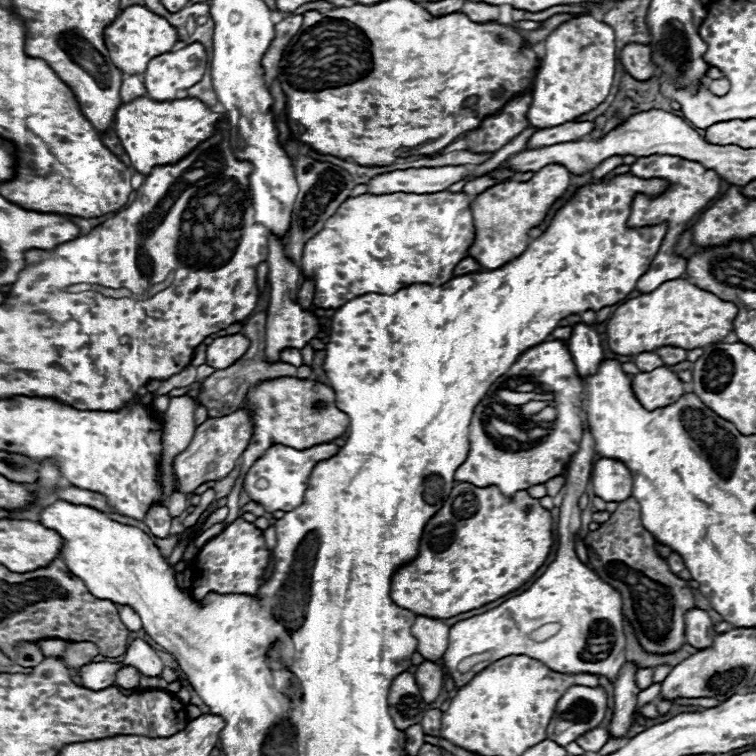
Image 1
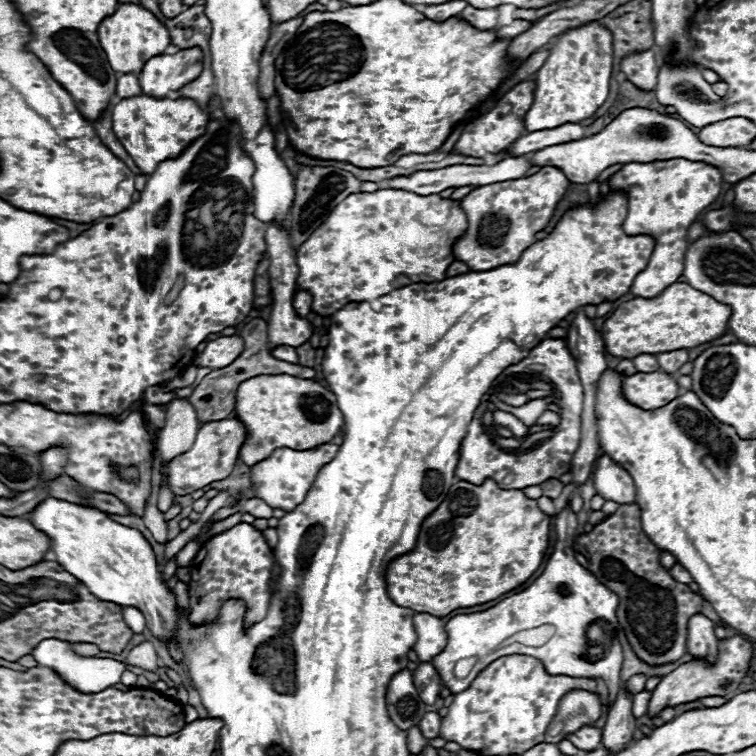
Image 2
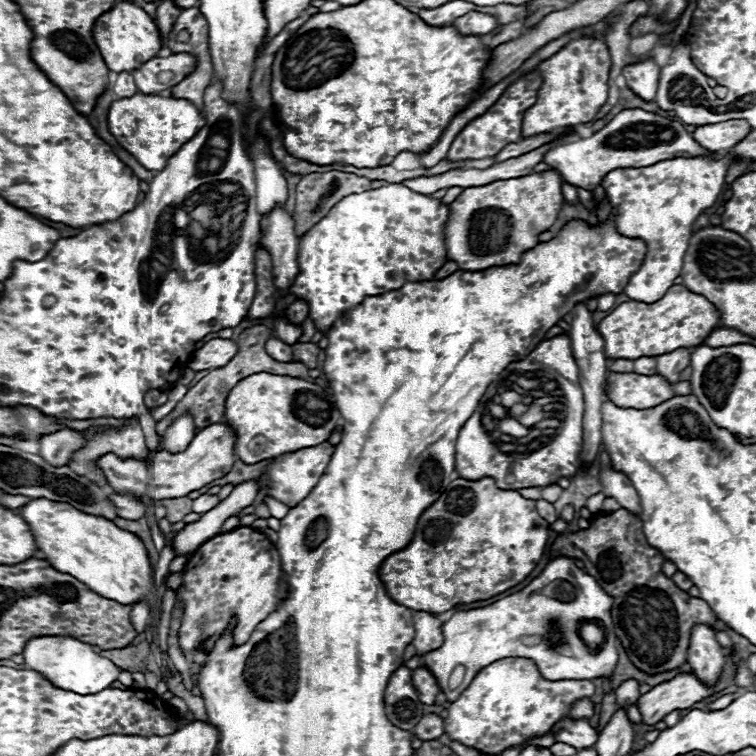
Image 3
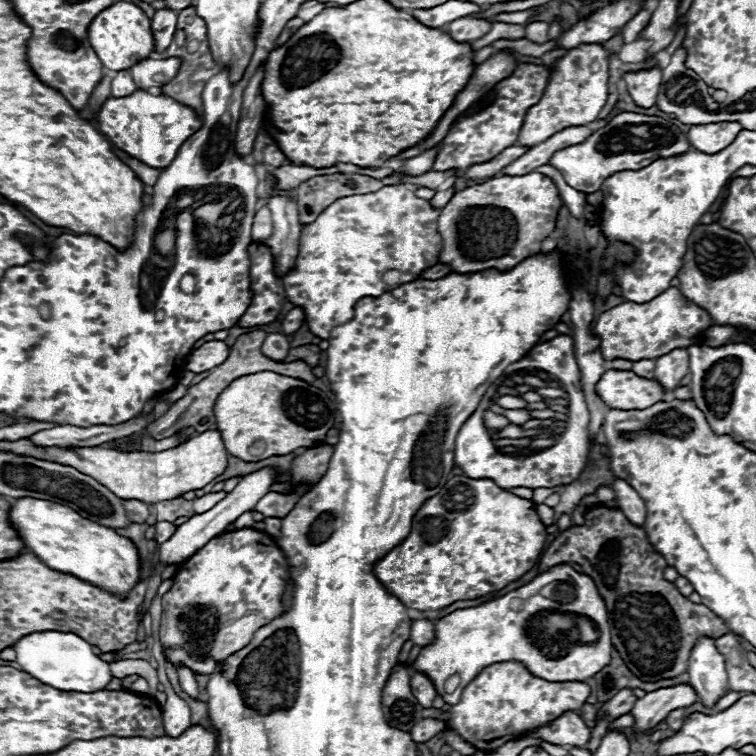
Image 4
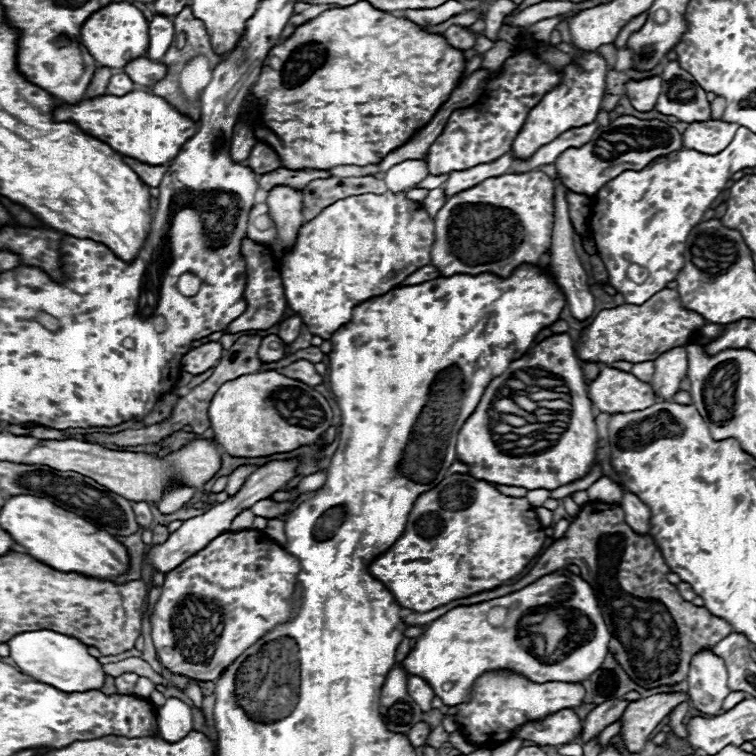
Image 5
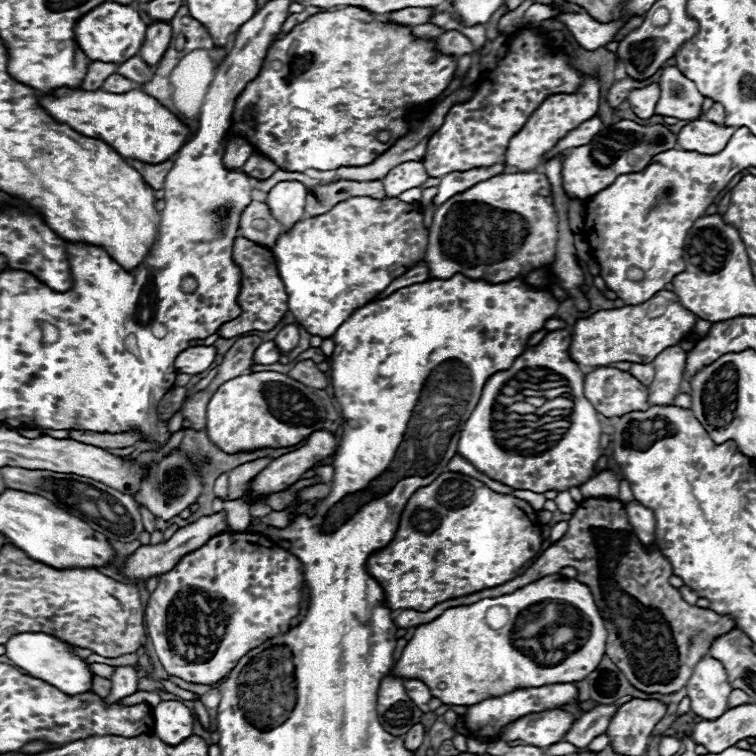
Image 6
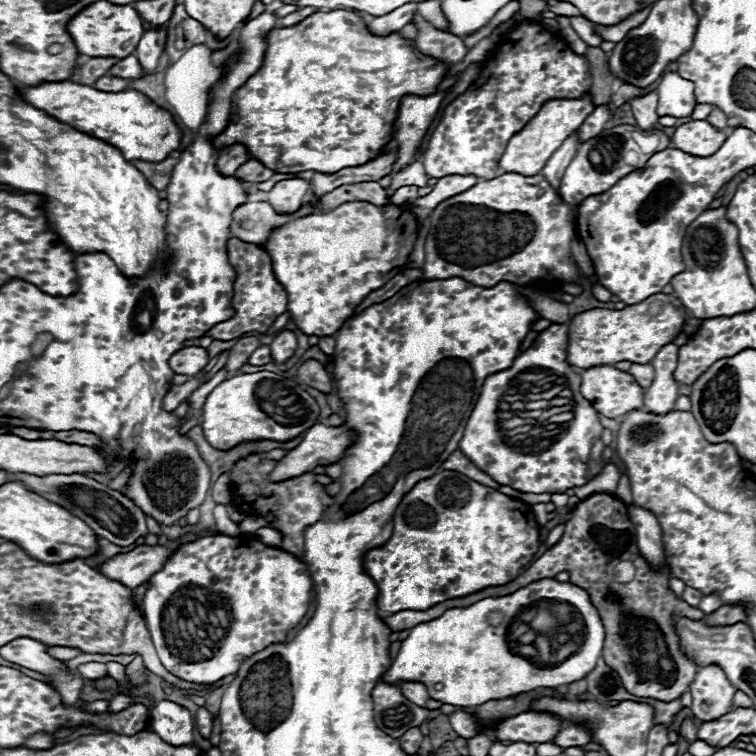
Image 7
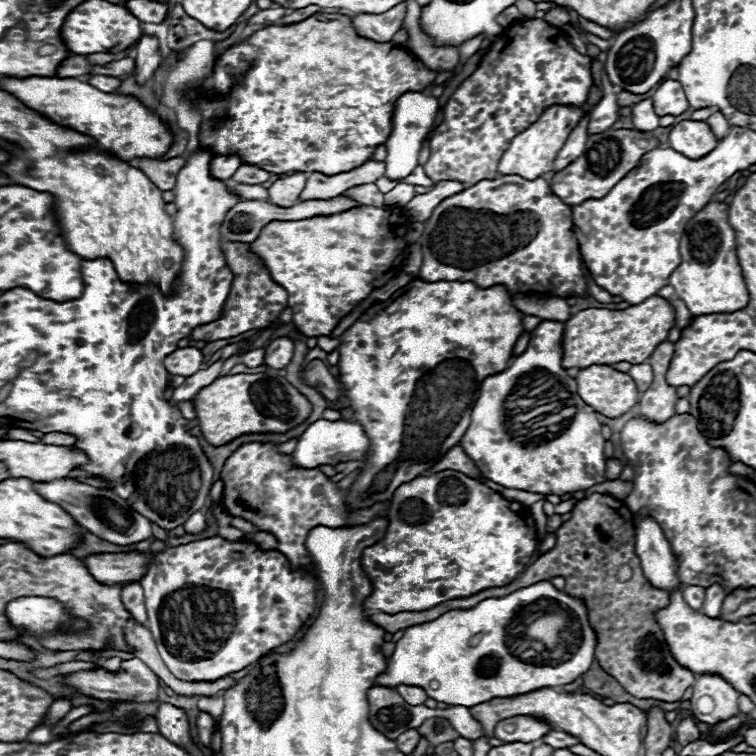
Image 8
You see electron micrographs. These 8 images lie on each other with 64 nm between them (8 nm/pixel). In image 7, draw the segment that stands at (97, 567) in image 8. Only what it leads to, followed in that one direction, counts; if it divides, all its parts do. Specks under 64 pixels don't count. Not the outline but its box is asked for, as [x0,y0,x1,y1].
[98,542,180,588]

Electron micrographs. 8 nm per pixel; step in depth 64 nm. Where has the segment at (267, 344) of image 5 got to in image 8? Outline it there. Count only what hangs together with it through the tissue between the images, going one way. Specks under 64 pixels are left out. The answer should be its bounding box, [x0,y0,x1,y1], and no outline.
[240,348,264,368]

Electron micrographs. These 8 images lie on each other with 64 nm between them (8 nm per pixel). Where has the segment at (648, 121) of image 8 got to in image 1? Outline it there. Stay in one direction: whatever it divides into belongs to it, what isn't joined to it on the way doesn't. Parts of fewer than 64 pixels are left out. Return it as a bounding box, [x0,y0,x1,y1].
[620,44,658,82]

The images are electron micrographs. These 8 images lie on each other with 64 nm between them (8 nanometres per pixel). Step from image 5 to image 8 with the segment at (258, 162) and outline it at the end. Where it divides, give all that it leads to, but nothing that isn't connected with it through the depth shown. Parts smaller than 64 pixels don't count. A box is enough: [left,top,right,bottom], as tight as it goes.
[232,164,270,184]

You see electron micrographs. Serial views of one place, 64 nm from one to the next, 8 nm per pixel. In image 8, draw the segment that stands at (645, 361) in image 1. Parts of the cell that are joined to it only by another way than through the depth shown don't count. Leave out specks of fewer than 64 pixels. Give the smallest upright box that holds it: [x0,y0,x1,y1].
[628,362,652,392]

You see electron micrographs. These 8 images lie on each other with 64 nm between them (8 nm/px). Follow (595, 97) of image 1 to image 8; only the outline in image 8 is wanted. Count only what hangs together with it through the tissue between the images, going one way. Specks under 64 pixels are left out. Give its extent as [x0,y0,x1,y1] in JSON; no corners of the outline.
[498,106,586,180]

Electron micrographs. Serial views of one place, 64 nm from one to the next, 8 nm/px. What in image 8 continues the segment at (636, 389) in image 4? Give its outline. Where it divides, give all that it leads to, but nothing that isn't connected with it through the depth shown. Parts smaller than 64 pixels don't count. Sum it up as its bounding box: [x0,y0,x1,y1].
[574,366,638,418]

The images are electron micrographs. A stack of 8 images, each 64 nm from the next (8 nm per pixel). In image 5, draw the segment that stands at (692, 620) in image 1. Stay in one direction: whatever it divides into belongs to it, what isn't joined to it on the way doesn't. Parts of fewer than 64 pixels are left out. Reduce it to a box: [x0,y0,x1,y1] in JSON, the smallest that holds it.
[688,650,730,716]

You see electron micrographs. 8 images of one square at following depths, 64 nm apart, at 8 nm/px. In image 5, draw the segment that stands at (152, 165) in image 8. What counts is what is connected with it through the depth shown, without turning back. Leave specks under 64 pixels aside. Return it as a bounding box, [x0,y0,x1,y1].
[124,156,170,188]

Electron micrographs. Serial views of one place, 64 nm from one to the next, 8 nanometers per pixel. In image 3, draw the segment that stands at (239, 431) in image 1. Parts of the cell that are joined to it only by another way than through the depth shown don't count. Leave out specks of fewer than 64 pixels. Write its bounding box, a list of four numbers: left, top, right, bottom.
[98,424,236,500]

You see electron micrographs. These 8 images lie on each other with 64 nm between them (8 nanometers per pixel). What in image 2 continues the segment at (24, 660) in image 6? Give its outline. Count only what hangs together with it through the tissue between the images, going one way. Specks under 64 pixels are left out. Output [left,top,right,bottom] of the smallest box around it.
[30,638,124,694]

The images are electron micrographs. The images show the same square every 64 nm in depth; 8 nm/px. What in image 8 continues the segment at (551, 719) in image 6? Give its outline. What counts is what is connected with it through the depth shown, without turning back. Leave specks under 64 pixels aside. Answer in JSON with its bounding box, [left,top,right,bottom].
[494,716,548,742]

